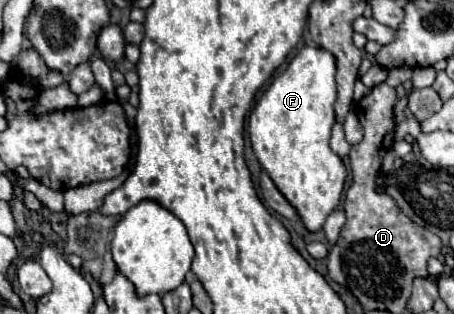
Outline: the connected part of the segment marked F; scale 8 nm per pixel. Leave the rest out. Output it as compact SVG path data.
M304 47L290 61L286 71L278 75L270 89L260 97L250 115L250 141L258 157L258 163L272 177L280 193L296 207L302 223L308 231L320 231L326 217L338 207L344 189L346 167L342 159L330 149L330 131L334 125L334 101L336 101L336 59L332 53L320 47Z

